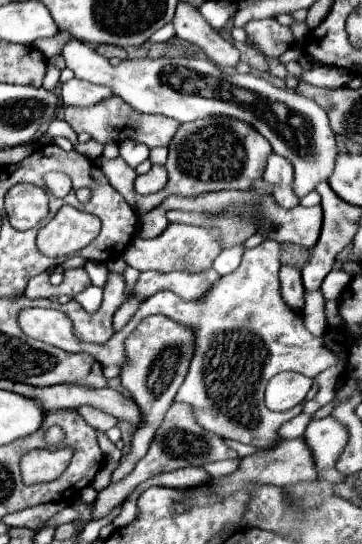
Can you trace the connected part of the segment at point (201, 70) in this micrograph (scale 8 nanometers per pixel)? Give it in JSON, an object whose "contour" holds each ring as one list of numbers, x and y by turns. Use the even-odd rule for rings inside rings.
{"contour":[[72,38,64,46,62,56,66,60,66,66,76,74,76,78,88,80,88,82,94,82,94,84,110,86,116,96,120,96,126,104,130,104,138,112,162,114,162,116,174,118,178,122,192,122,192,120,198,120,198,118,224,114,224,116,232,116,236,120,252,124,272,144,274,152,278,152,280,156,286,156,292,162,294,172,296,172,292,188,294,188,298,198,302,198,308,192,312,192,318,182,328,180,332,170,334,170,334,156,338,154,334,138,302,138,302,126,310,134,328,132,326,110,320,108,310,98,304,98,304,96,294,94,290,90,280,90,280,88,272,86,264,78,258,78,258,76,252,76,252,74,238,74,238,72,236,74,226,74,226,72,222,72,216,64,212,64,206,58,186,58,186,56,174,56,174,58,162,56,162,58,154,58,154,60,152,58,146,58,146,60,124,60,118,66,110,66,104,56,98,56,96,50,92,50,84,42,78,42,76,38]]}

